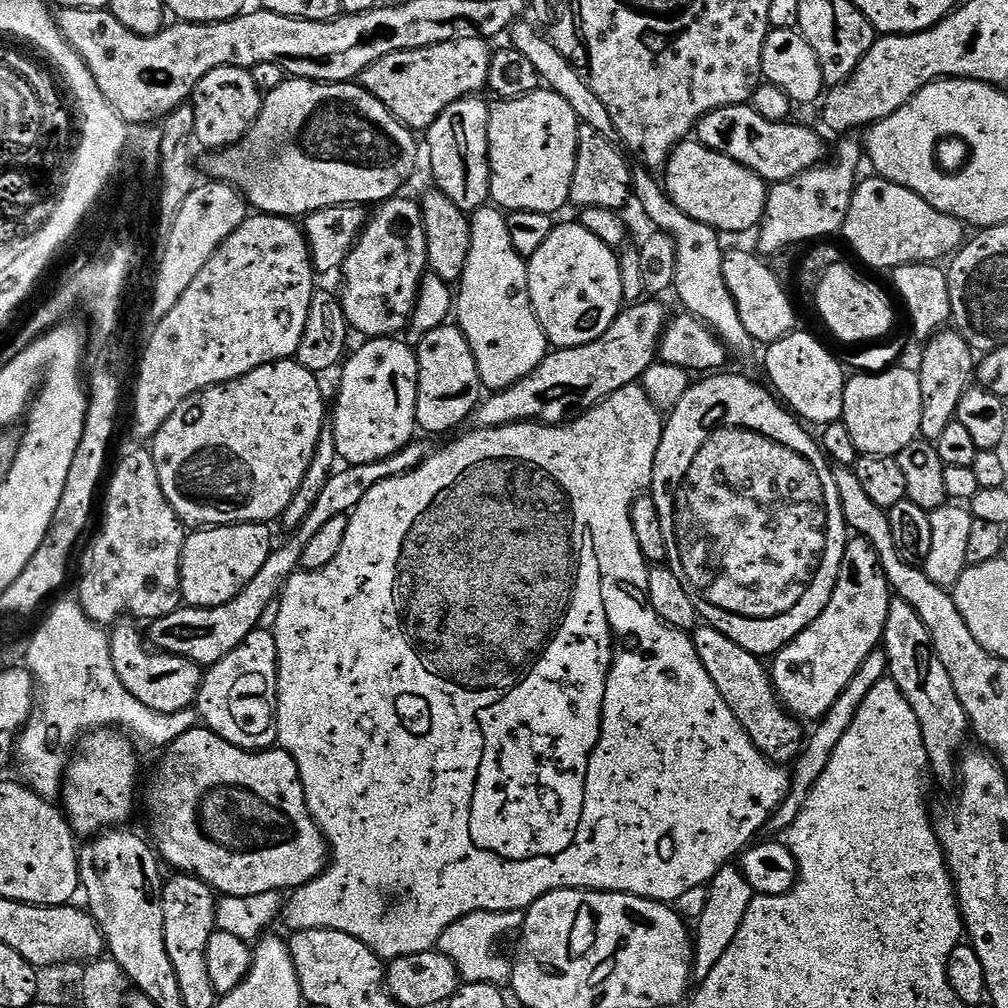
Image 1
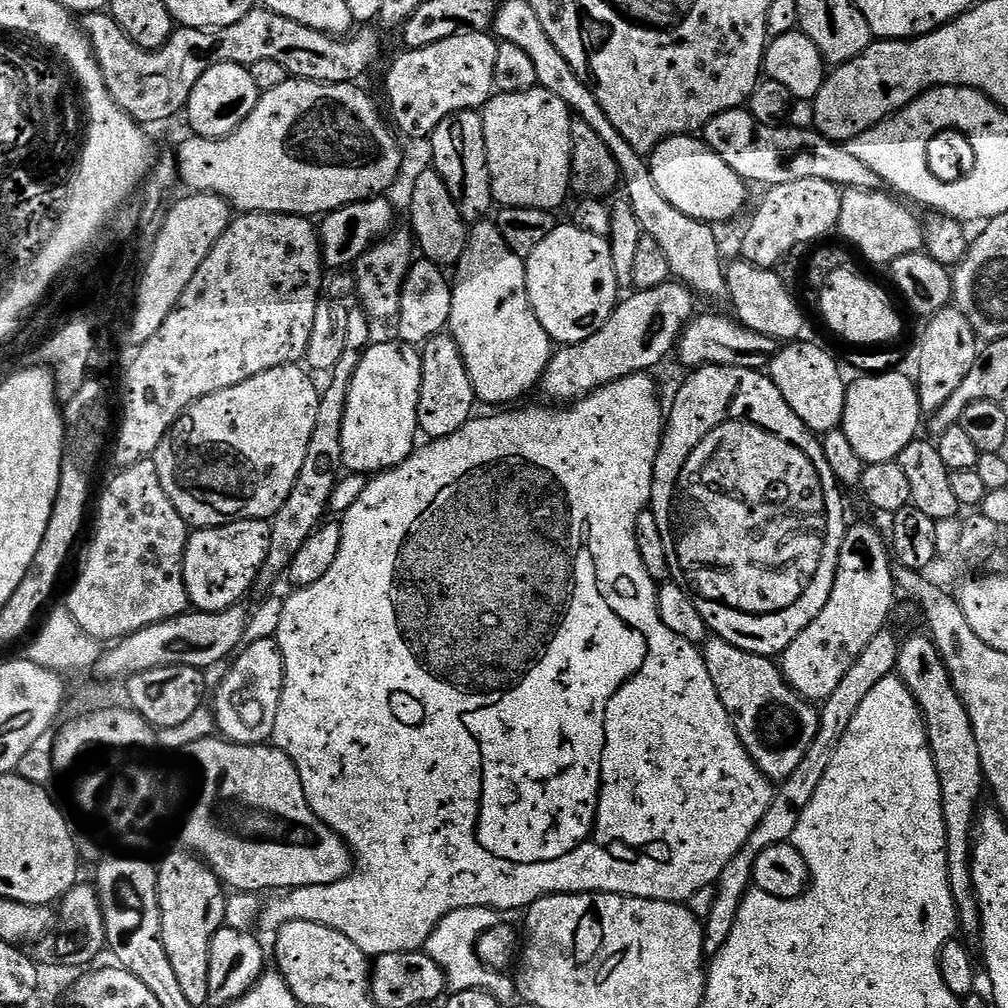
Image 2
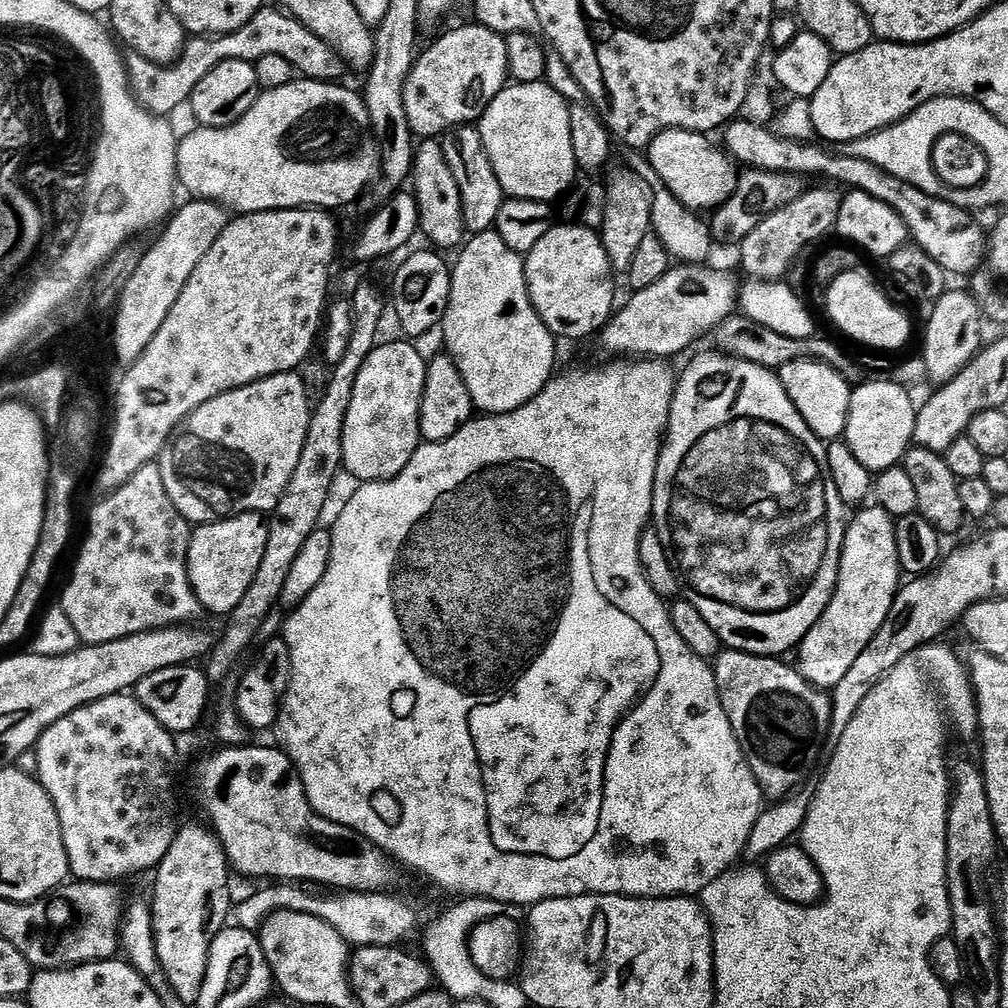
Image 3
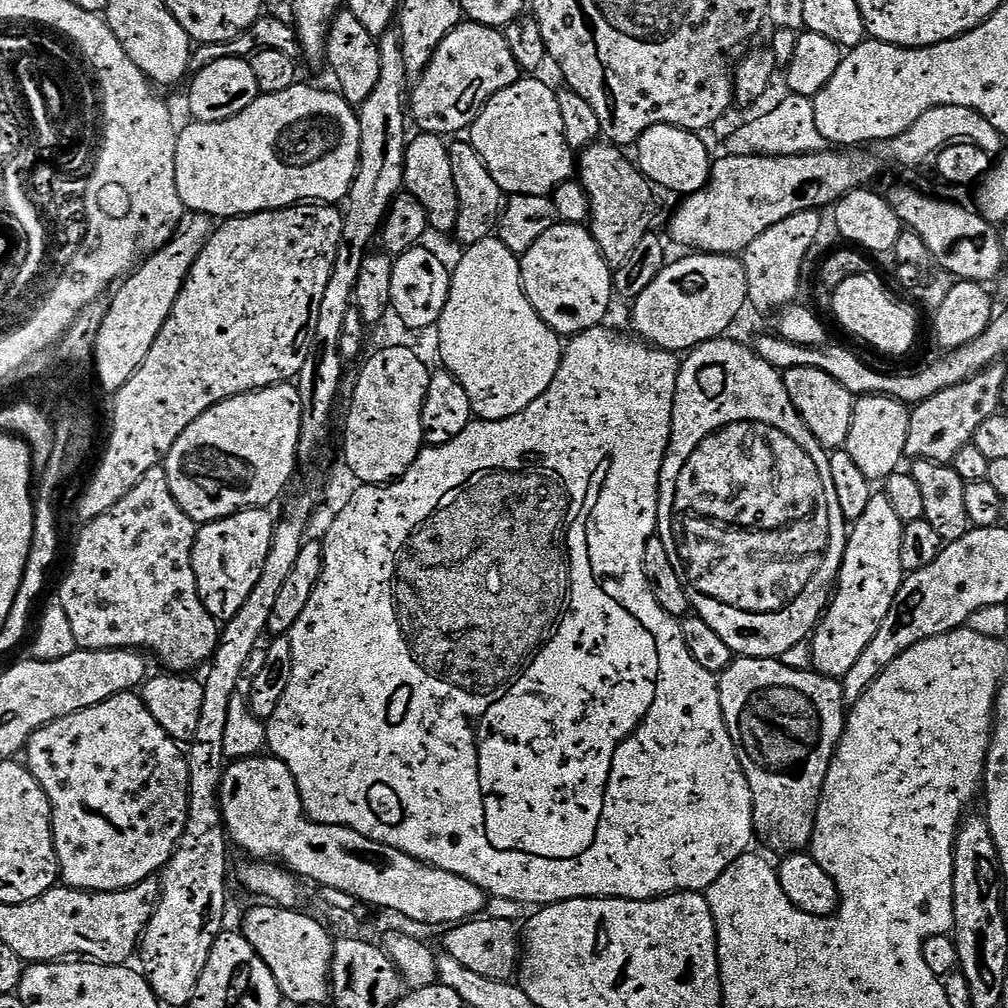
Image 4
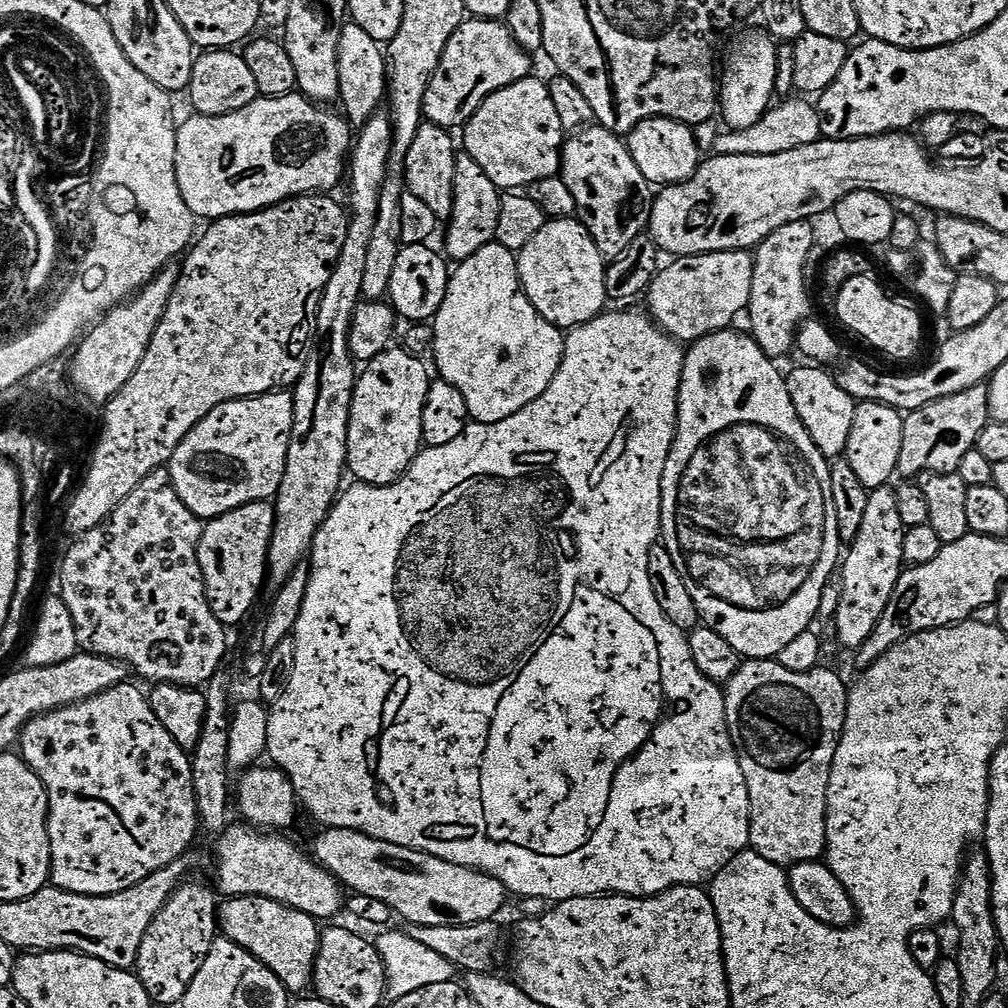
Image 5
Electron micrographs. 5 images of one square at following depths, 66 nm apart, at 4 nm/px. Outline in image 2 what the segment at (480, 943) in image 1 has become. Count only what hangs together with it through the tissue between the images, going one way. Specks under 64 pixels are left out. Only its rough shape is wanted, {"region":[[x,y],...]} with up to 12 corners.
{"region":[[470,906],[446,914],[422,951],[452,992],[482,990],[502,1006],[518,993],[511,975],[480,960],[476,944],[519,908]]}

